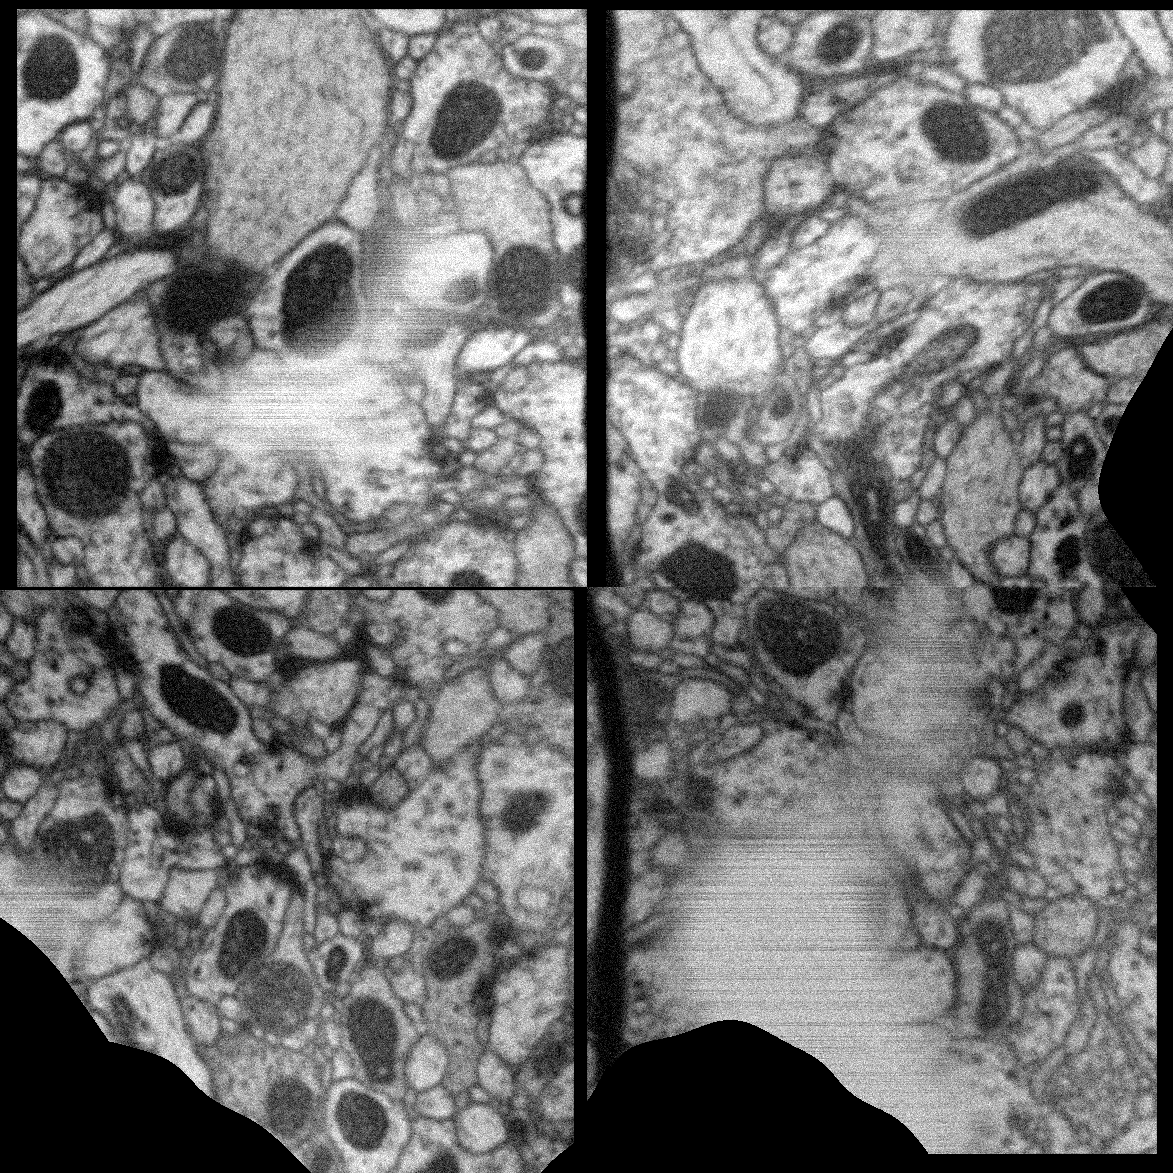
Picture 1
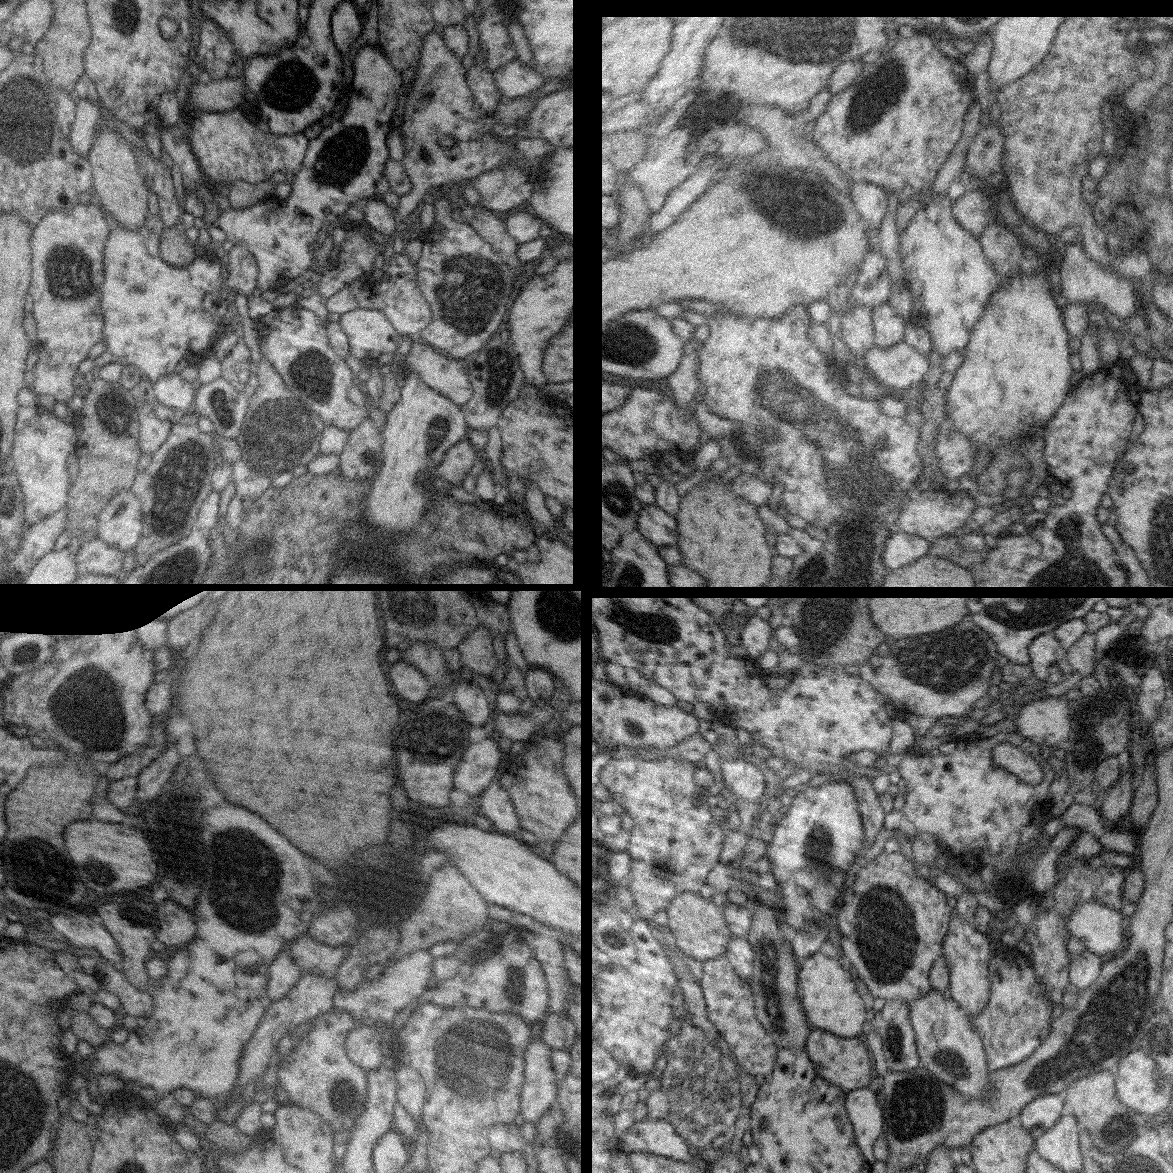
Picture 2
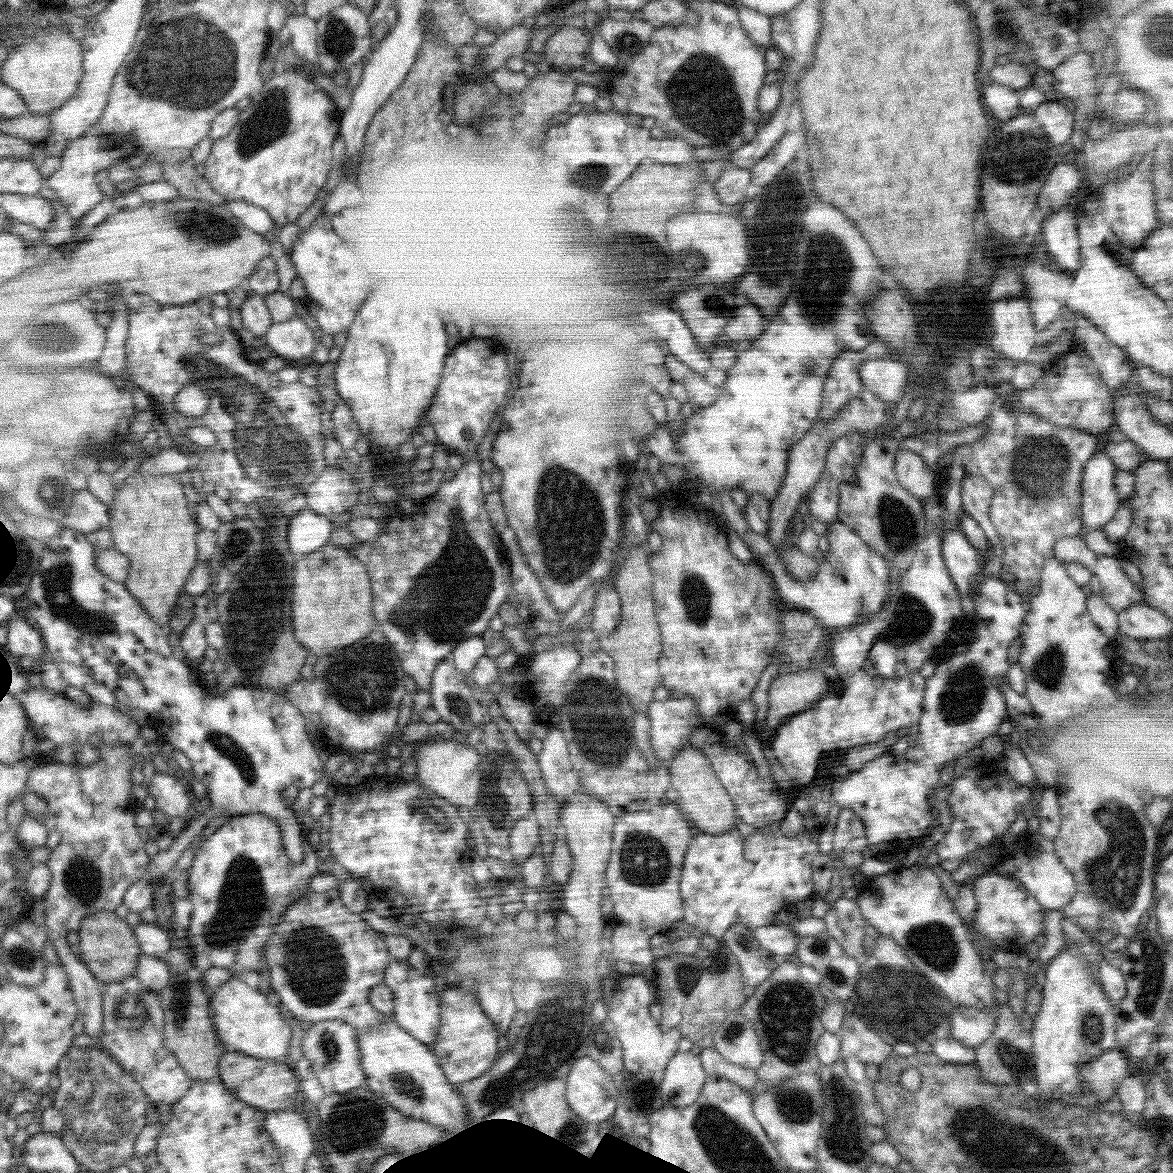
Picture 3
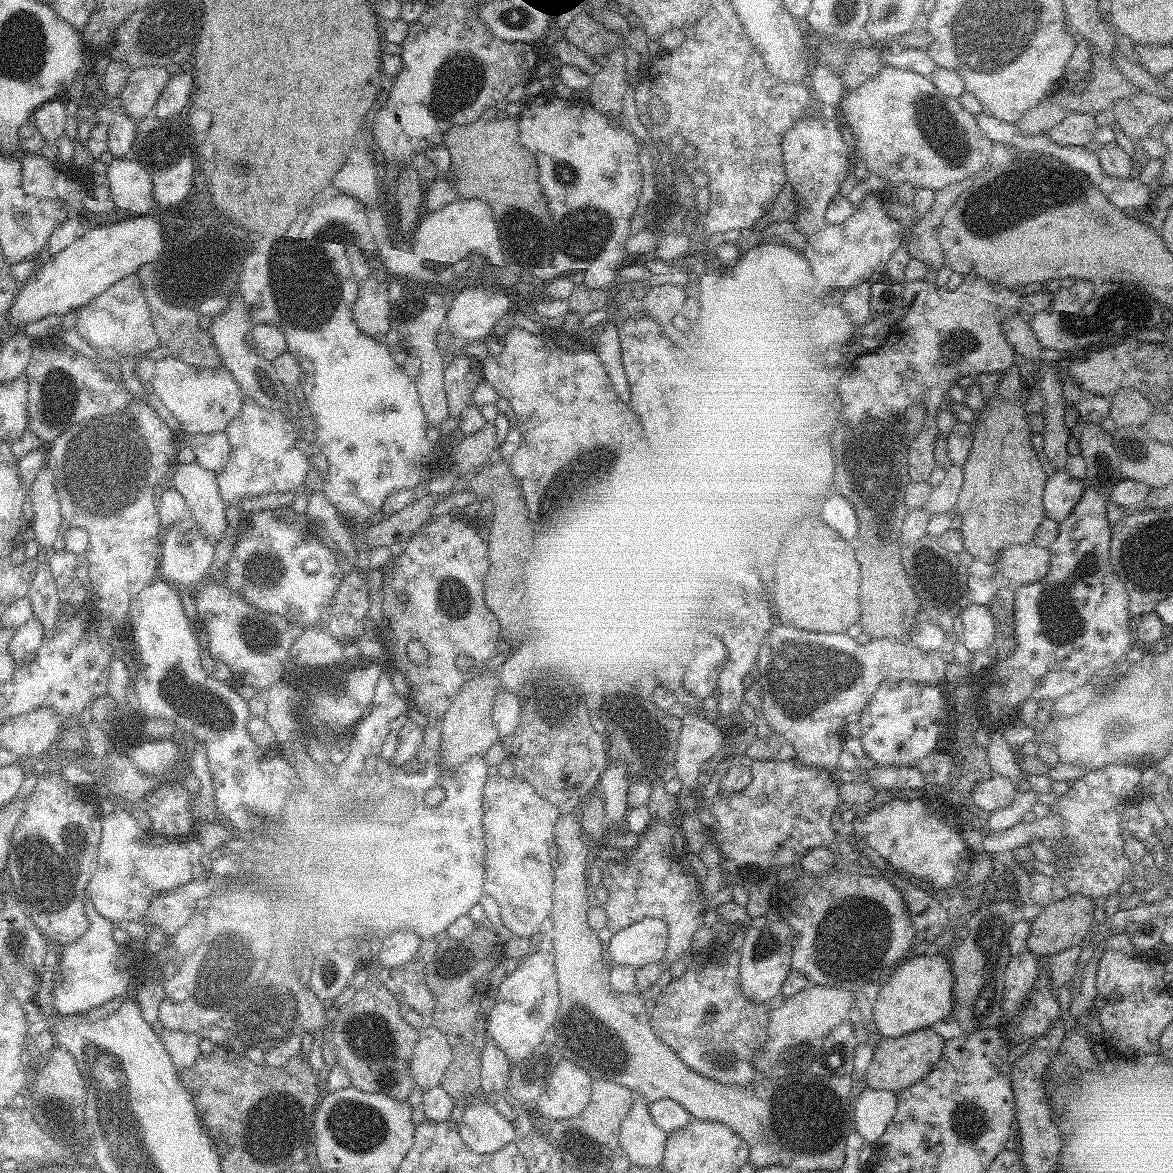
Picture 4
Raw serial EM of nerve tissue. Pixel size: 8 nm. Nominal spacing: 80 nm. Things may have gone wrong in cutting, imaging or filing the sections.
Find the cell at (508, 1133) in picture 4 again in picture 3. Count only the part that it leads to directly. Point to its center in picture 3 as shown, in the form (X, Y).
(684, 1076)

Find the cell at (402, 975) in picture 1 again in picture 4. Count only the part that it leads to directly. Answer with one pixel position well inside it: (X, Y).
(406, 982)

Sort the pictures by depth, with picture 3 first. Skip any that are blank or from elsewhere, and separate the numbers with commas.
3, 2, 1, 4

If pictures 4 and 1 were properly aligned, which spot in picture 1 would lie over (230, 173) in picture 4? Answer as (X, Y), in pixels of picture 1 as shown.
(236, 198)

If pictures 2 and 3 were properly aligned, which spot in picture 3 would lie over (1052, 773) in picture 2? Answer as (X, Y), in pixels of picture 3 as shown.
(468, 825)

